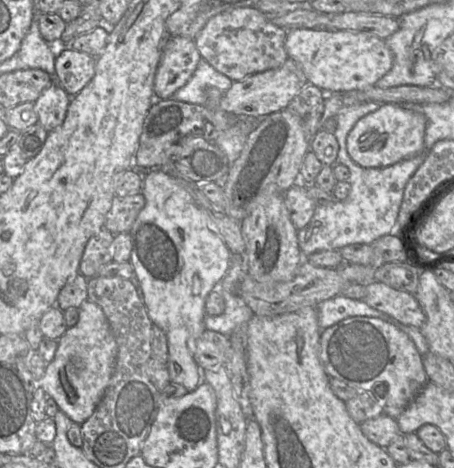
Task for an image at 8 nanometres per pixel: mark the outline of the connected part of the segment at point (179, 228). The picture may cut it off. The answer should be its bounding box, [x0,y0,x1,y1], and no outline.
[129,168,232,392]

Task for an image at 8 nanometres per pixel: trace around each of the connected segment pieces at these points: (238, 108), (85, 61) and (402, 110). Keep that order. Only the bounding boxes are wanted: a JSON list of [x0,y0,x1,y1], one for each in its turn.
[[220,58,308,120],[54,46,96,97],[346,104,426,168]]

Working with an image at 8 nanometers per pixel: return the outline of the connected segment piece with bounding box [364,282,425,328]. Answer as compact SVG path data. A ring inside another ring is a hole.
M380 282L366 286L364 302L404 325L421 328L425 322L425 313L414 294Z

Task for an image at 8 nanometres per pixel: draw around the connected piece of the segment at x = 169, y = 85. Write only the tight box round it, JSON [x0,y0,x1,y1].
[154,36,201,99]

